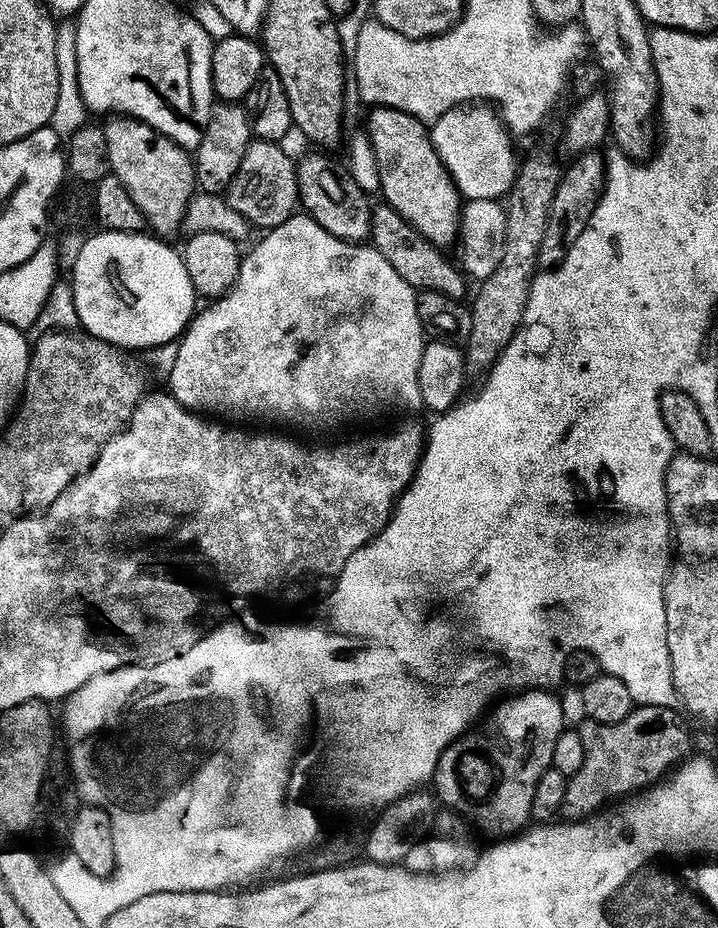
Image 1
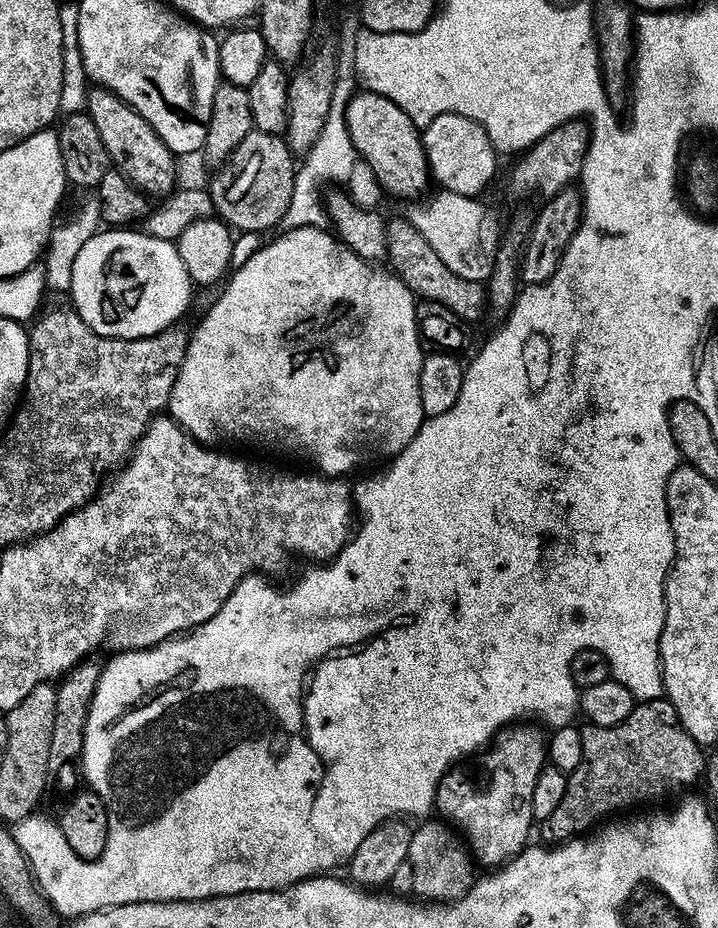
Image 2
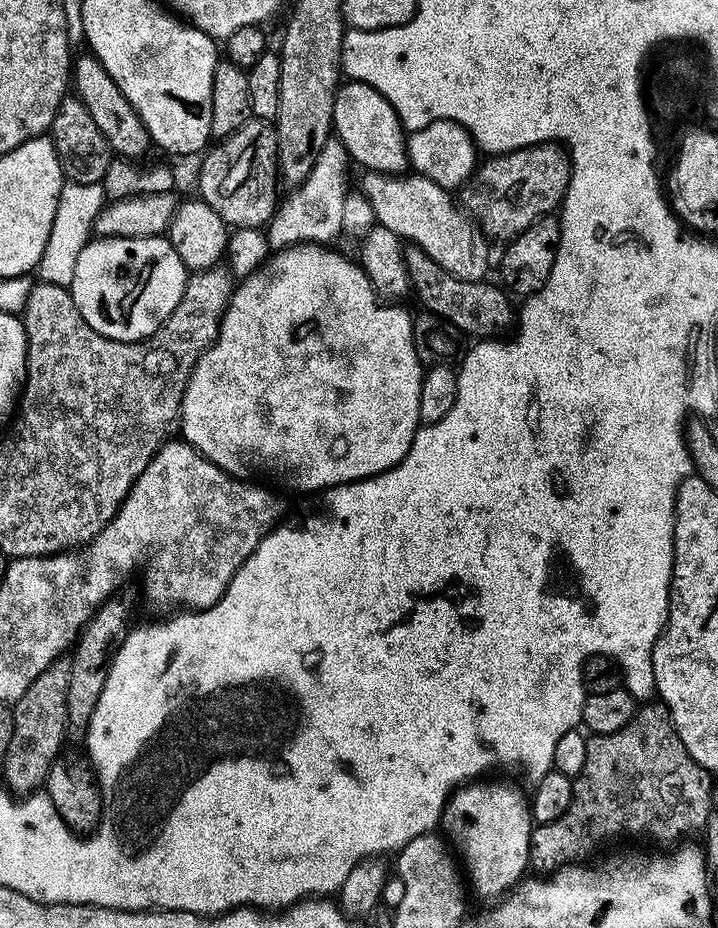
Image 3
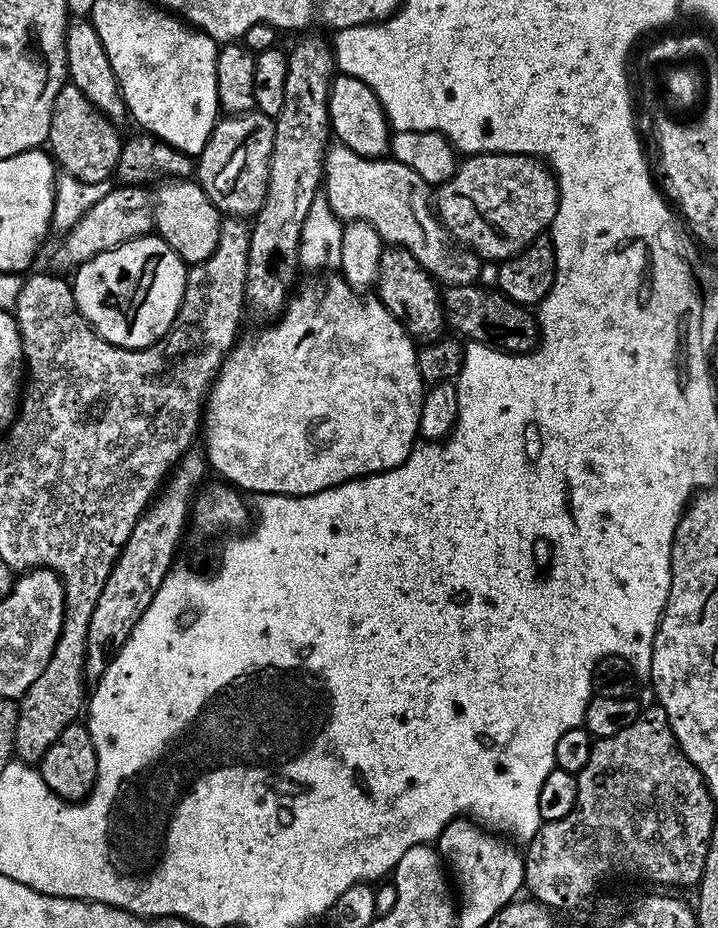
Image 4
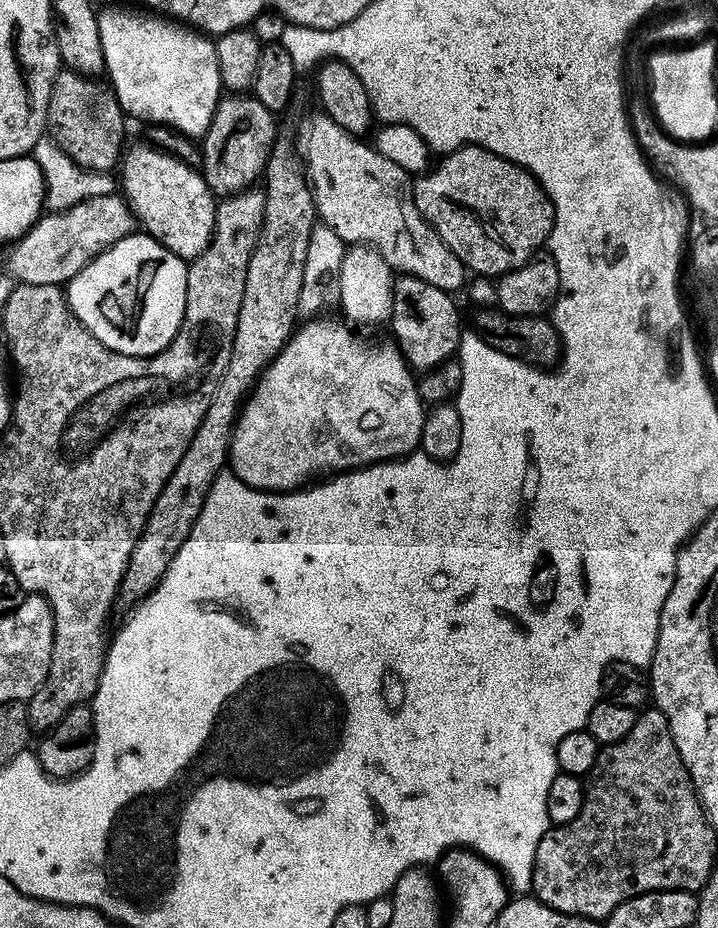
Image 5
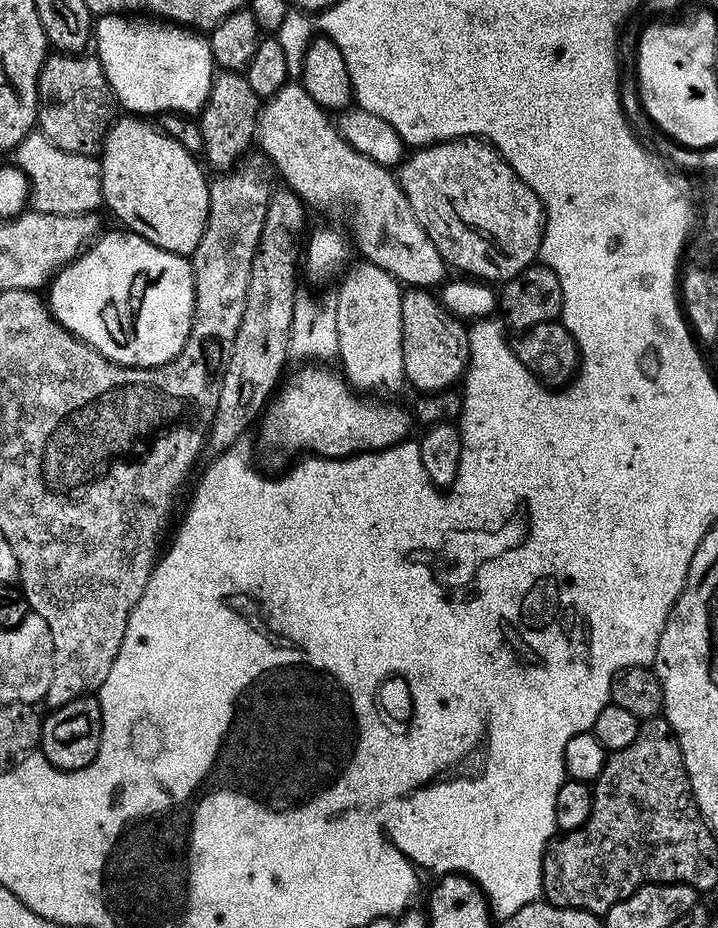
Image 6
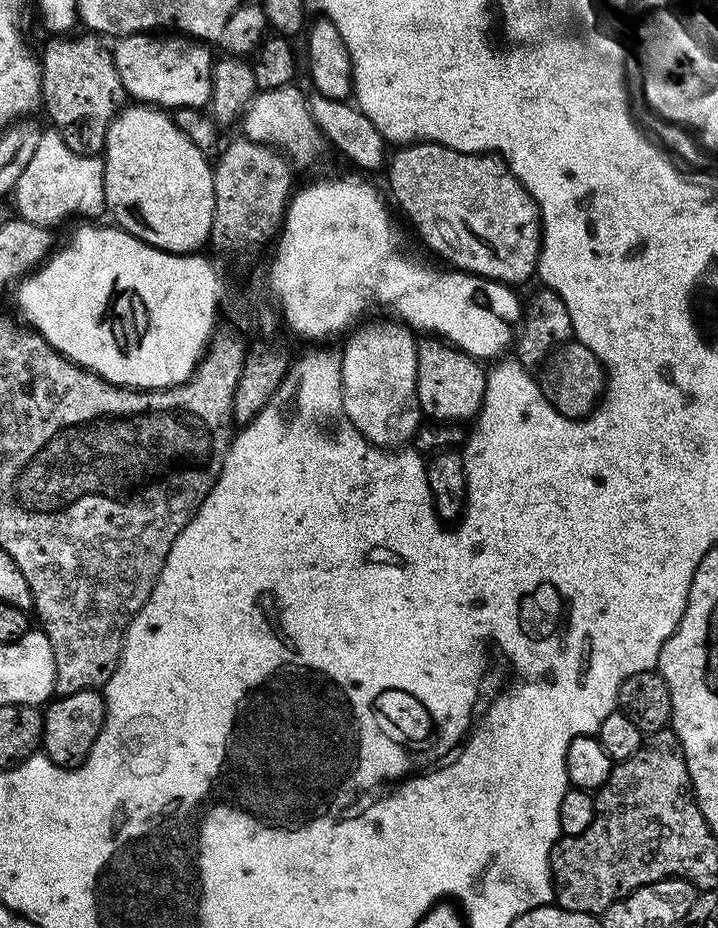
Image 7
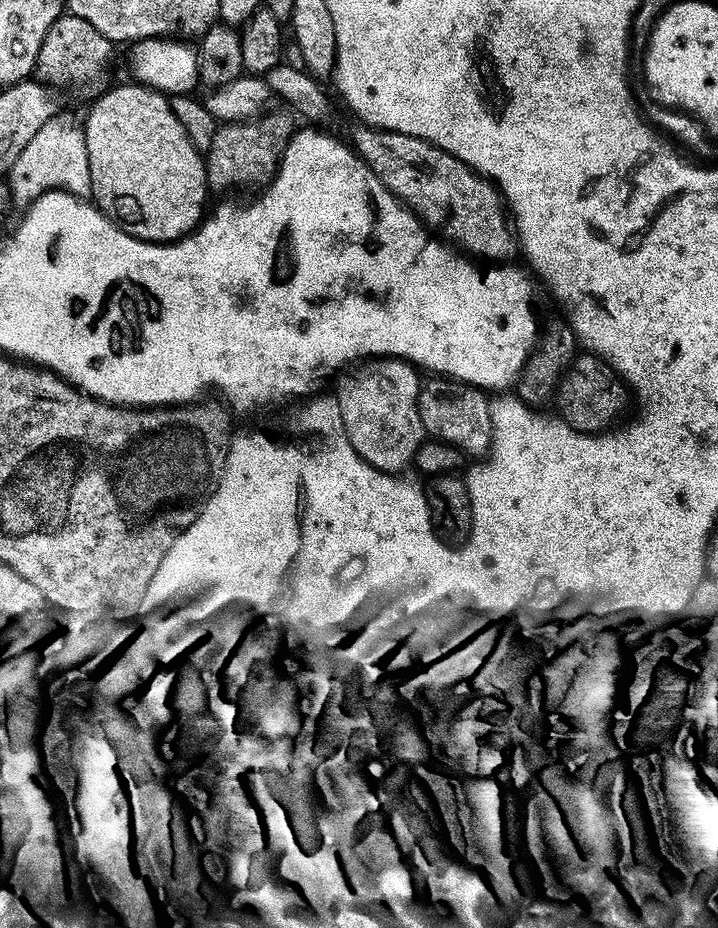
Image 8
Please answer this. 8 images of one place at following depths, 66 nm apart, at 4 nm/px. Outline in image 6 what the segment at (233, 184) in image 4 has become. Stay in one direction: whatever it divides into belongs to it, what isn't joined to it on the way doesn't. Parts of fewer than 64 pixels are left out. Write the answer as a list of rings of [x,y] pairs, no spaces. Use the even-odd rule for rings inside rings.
[[[221,71],[213,79],[208,101],[204,103],[198,116],[198,123],[204,139],[203,159],[208,159],[209,169],[217,168],[223,174],[245,155],[248,147],[253,147],[258,136],[258,113],[262,107],[261,97],[250,90],[247,75],[238,72]]]

